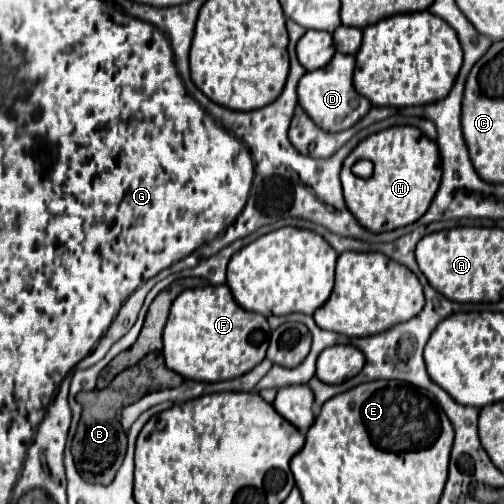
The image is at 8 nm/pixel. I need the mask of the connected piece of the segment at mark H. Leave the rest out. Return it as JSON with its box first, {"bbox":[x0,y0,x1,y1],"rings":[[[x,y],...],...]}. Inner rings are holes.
{"bbox":[341,126,441,232],"rings":[[[391,126],[387,130],[367,136],[345,158],[341,170],[345,202],[359,220],[359,224],[369,232],[387,232],[417,222],[427,212],[439,188],[439,182],[441,182],[439,148],[415,126]],[[363,158],[375,164],[375,172],[371,178],[357,178],[351,172],[351,166]]]}

